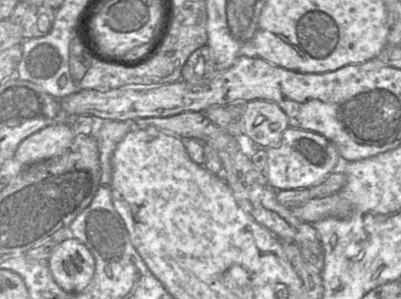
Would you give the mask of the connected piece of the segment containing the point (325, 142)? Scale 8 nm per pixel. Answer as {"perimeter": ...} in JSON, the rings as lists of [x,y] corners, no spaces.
{"perimeter":[[[289,127],[277,145],[263,148],[267,149],[268,154],[266,178],[276,191],[310,188],[343,163],[332,142],[319,133],[303,129]]]}

